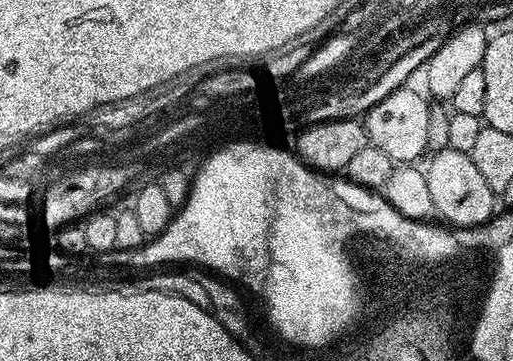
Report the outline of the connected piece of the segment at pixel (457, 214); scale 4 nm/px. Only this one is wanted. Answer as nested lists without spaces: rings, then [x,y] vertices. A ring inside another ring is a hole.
[[[448,148],[436,150],[430,157],[431,163],[425,166],[425,173],[430,195],[433,196],[436,215],[452,227],[481,225],[489,221],[497,210],[497,196],[493,188],[485,184],[477,164],[473,164],[471,155]]]

